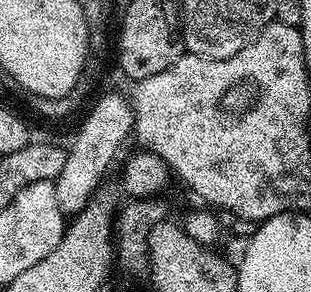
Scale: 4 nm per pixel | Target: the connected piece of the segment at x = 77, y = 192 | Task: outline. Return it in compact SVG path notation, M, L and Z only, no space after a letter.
M104 94L96 102L96 107L84 118L80 135L67 147L62 172L55 178L58 204L66 216L80 214L88 206L93 194L105 185L104 177L116 158L116 153L134 130L132 108L127 97L120 94Z

